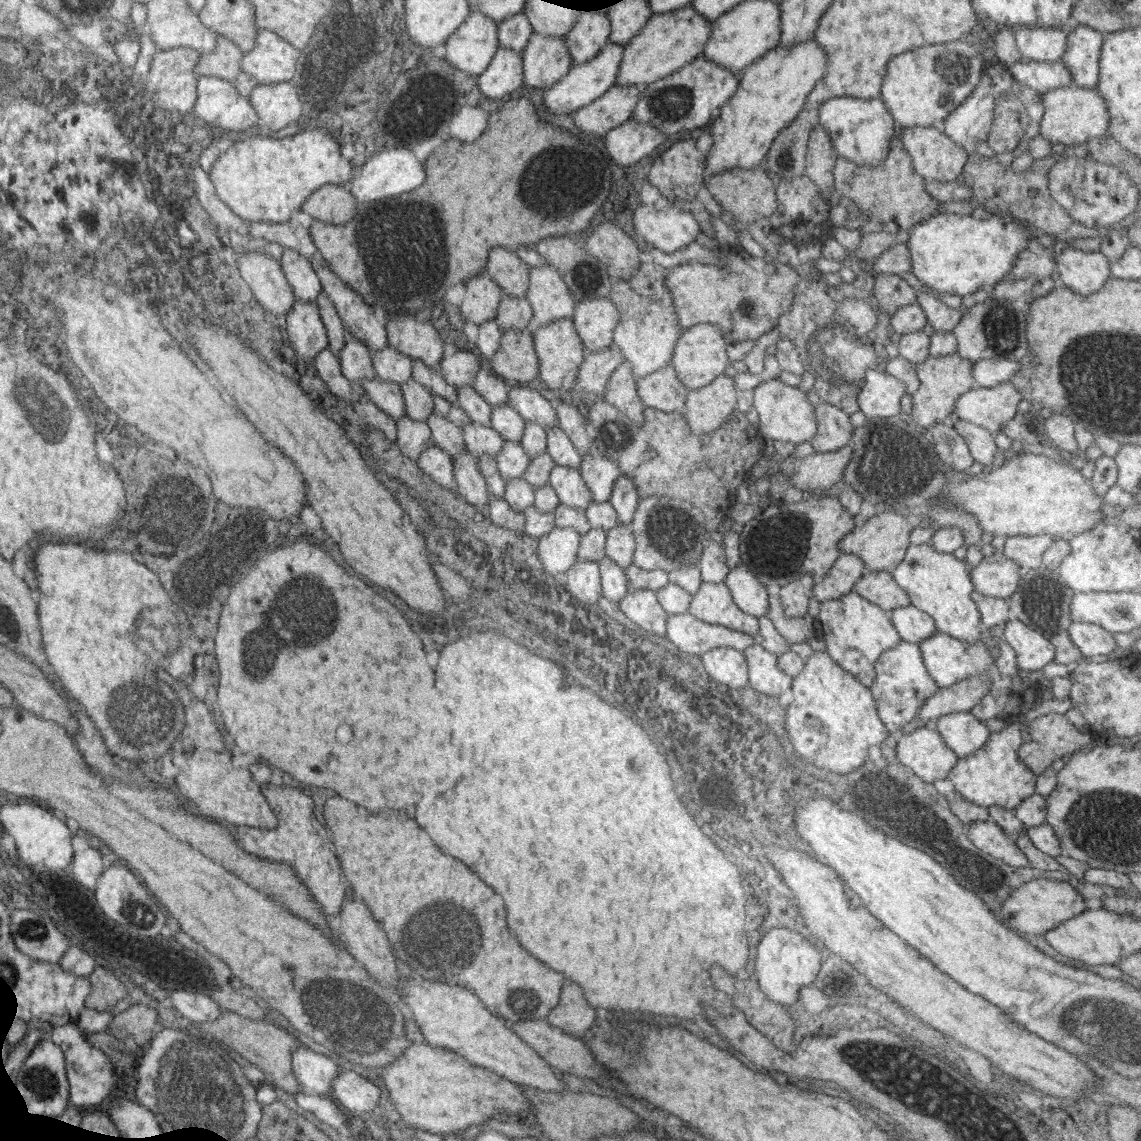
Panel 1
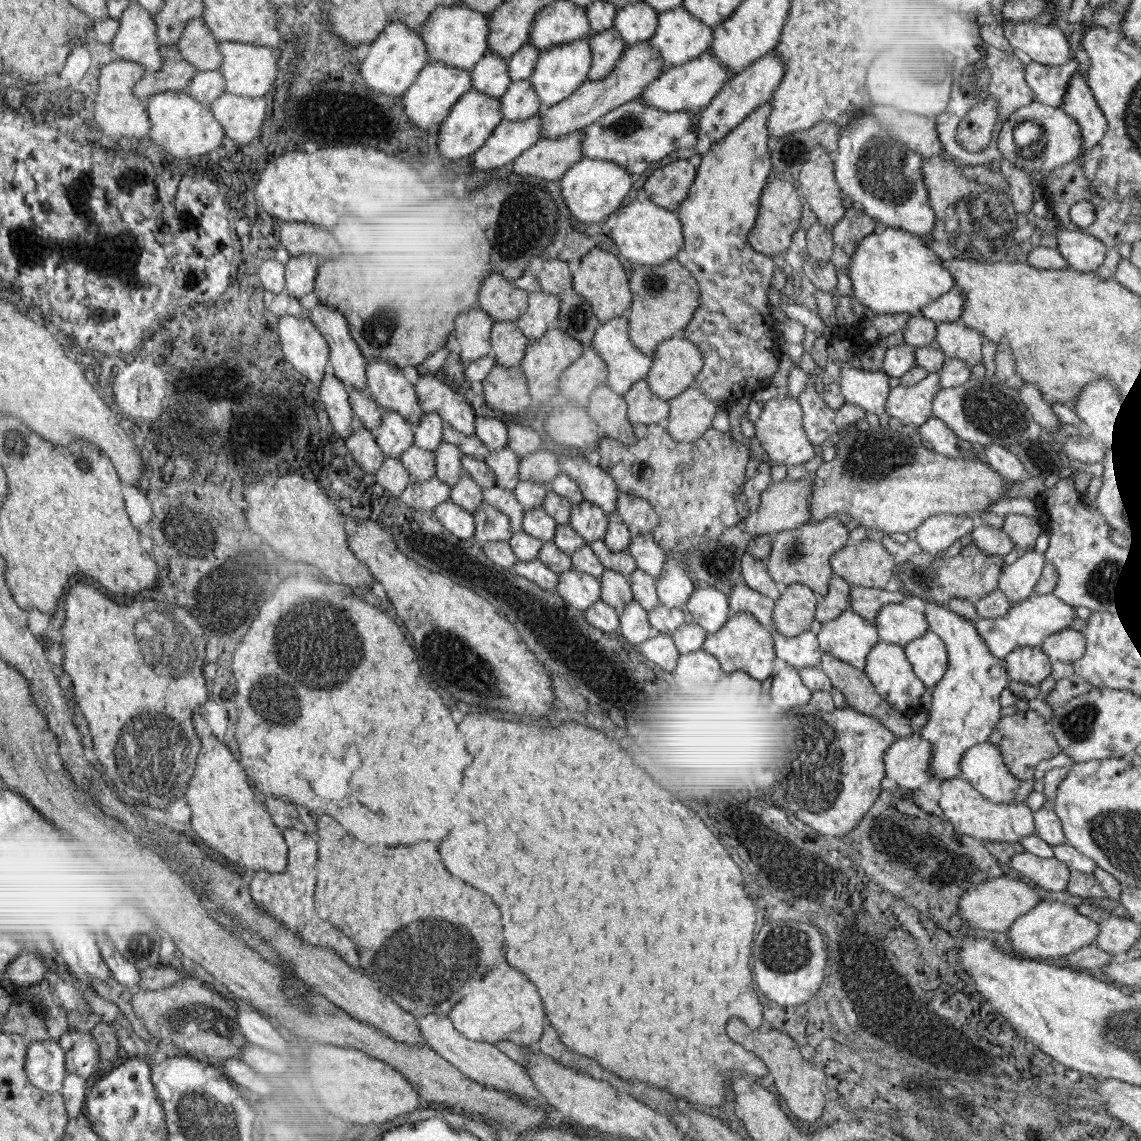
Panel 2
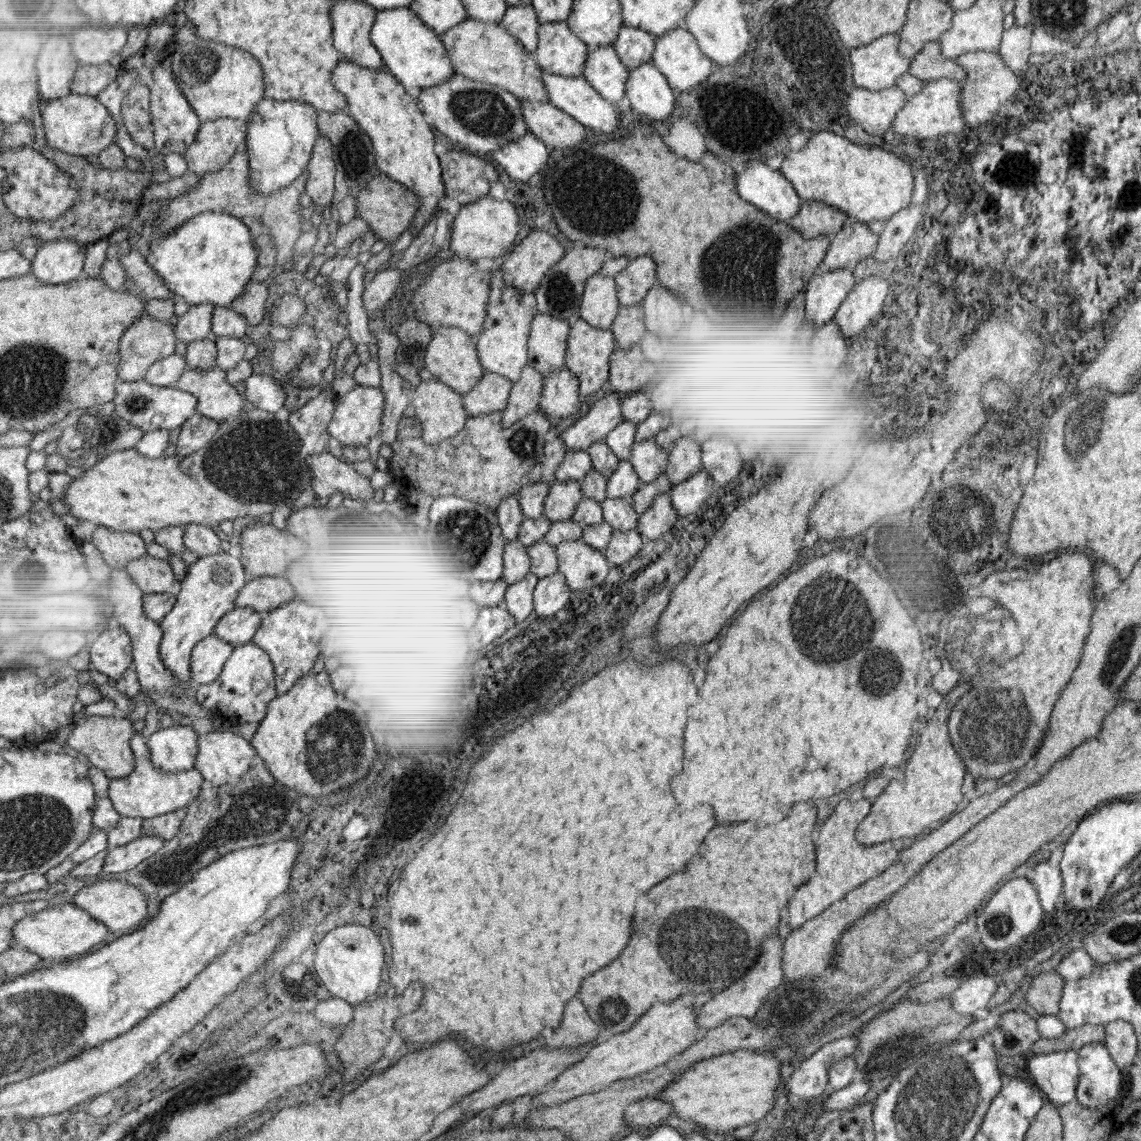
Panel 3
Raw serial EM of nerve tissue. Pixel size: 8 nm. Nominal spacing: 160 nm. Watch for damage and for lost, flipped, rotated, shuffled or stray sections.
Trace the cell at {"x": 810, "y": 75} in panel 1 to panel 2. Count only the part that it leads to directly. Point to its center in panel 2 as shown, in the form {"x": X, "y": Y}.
{"x": 734, "y": 328}

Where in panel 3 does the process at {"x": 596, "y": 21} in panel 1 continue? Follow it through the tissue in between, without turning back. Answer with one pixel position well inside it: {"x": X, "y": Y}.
{"x": 557, "y": 51}

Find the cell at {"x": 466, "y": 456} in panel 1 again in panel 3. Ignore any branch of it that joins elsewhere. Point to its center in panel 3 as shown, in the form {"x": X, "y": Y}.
{"x": 656, "y": 520}

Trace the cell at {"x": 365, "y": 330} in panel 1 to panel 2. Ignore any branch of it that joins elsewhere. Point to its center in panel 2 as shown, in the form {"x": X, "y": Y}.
{"x": 387, "y": 385}

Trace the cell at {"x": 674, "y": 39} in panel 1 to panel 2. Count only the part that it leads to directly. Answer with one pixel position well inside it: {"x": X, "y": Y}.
{"x": 641, "y": 64}

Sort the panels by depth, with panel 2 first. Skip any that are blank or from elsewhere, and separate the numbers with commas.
2, 3, 1

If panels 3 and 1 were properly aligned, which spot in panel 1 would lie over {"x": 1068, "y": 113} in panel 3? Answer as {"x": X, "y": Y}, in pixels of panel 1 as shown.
{"x": 72, "y": 113}

